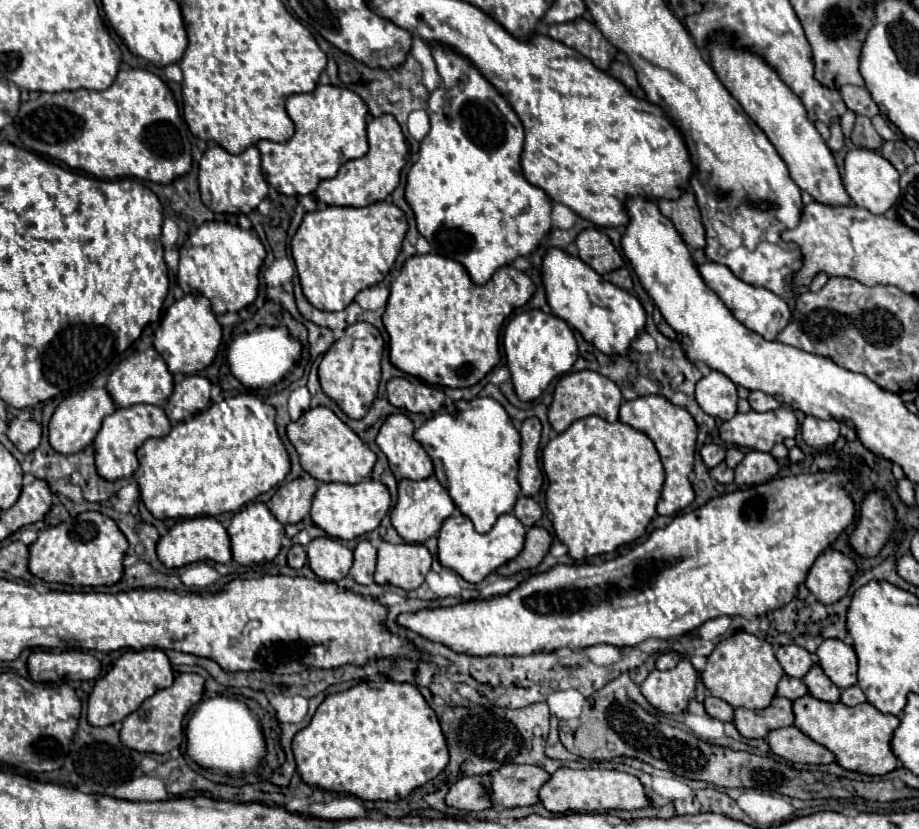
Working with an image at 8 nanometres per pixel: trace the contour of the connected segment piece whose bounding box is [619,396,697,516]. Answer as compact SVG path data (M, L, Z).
M641 396L637 400L629 400L621 404L619 422L629 424L635 430L647 434L661 456L661 462L665 468L665 484L663 484L663 494L661 494L663 502L657 502L657 512L663 516L673 516L679 510L687 508L695 498L691 482L689 482L689 474L693 470L693 460L695 460L697 426L691 414L687 414L685 408L671 404L663 396Z

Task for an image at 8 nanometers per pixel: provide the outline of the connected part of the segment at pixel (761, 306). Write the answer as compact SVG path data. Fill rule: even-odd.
M705 262L697 266L697 272L701 274L703 282L723 300L723 304L733 312L733 316L749 330L757 332L759 336L763 336L765 340L775 340L777 334L787 326L787 322L791 320L791 310L785 304L783 298L779 298L777 294L773 294L771 290L765 288L757 288L751 286L739 278L735 278L731 274L731 270L727 270L727 266L717 264L717 262Z

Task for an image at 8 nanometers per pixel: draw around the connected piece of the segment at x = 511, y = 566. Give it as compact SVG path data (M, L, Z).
M533 526L533 528L527 530L523 552L517 558L513 558L511 562L507 562L505 566L497 568L495 572L501 574L501 576L513 576L513 574L517 574L521 570L531 570L549 552L549 546L551 546L549 532L545 528L541 528L541 526Z

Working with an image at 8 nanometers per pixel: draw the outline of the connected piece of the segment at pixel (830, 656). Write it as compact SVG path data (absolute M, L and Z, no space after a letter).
M829 638L819 644L815 654L819 658L819 666L837 688L843 690L857 684L857 656L853 646Z

